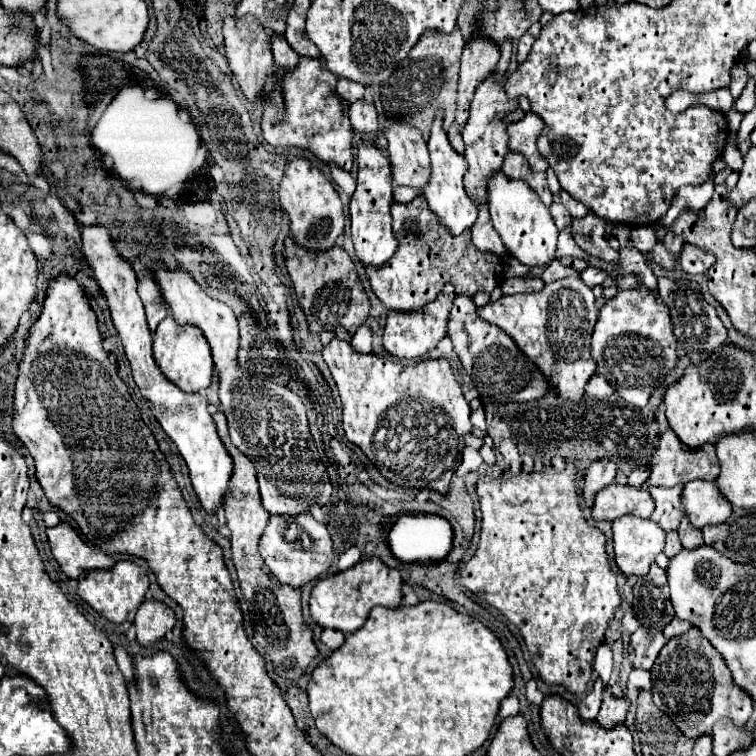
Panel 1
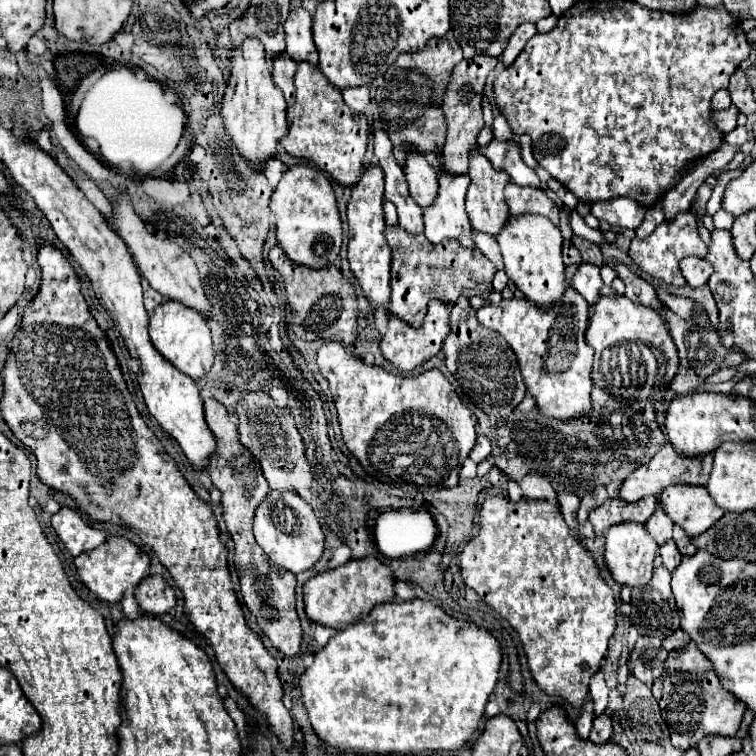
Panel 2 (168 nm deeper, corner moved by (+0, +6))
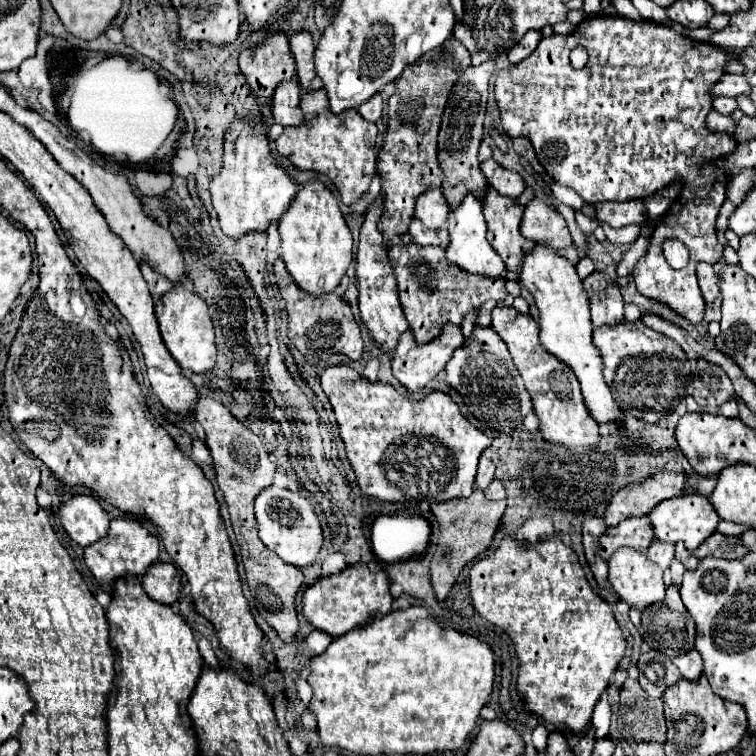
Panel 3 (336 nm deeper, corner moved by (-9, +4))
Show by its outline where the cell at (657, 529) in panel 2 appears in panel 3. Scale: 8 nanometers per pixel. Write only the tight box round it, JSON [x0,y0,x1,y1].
[647,538,675,570]

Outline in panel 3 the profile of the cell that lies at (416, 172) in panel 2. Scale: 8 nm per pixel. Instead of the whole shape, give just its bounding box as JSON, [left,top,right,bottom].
[415,188,449,228]

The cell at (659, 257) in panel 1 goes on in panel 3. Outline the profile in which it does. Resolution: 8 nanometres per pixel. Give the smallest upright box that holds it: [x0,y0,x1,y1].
[495,16,741,324]

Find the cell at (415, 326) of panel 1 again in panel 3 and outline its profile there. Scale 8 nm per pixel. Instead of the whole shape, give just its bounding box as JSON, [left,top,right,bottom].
[391,322,465,390]

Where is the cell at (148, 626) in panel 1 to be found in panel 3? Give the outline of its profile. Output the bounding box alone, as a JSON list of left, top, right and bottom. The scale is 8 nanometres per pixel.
[141,562,181,606]

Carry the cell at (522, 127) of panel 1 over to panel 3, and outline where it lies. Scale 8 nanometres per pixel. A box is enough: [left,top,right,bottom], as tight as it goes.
[481,158,525,198]

